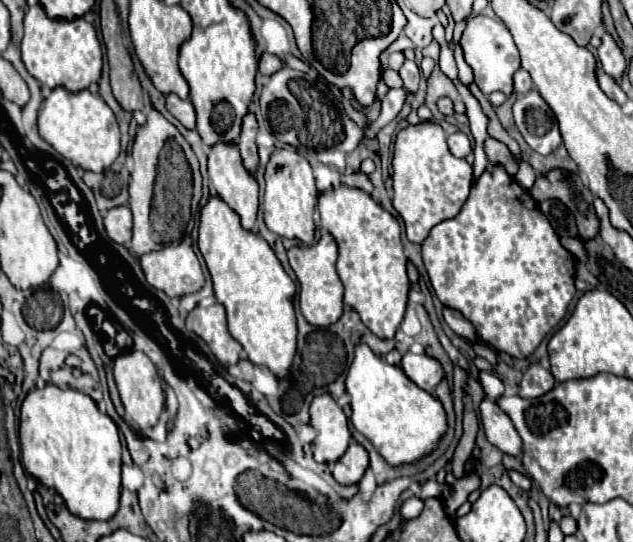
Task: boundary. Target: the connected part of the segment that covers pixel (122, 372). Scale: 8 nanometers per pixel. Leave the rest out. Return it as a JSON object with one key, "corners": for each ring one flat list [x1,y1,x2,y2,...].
{"corners":[[130,350,120,354,114,360,114,380,120,392,120,400,126,408,126,414,130,416,130,420,140,428,140,430,148,430,154,428,160,420,160,414,164,410,164,388,162,388,162,380,158,376,158,370,154,368,154,364,150,362,150,358,144,352,138,350]]}

